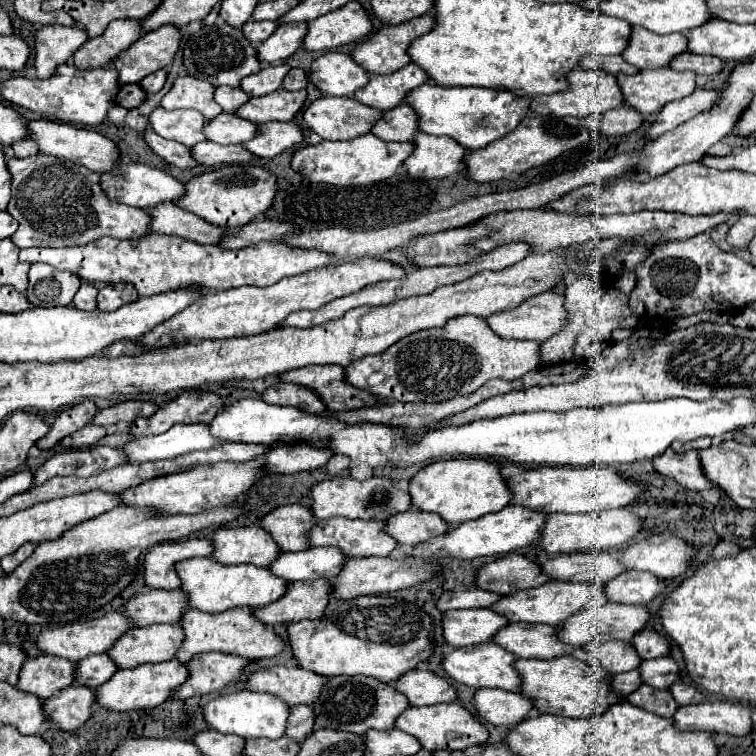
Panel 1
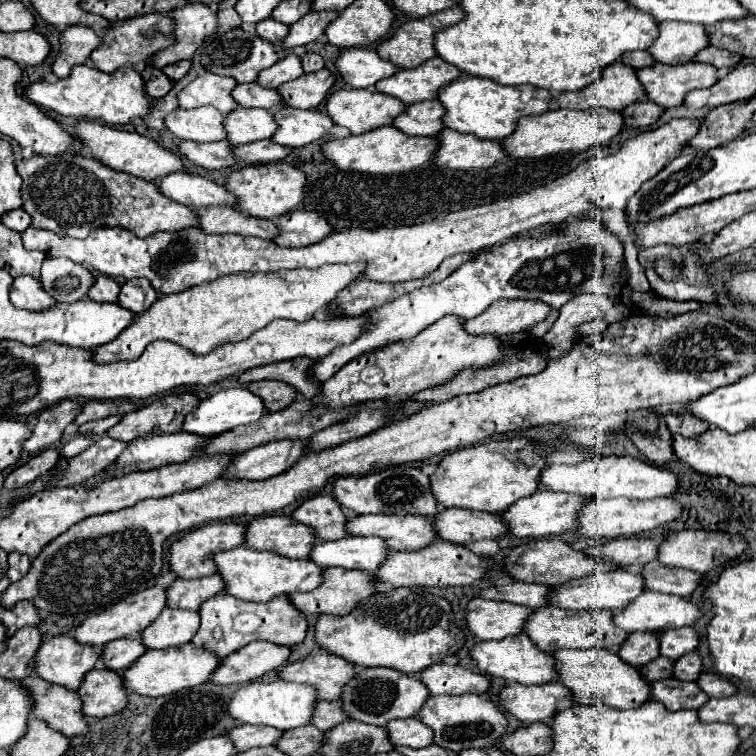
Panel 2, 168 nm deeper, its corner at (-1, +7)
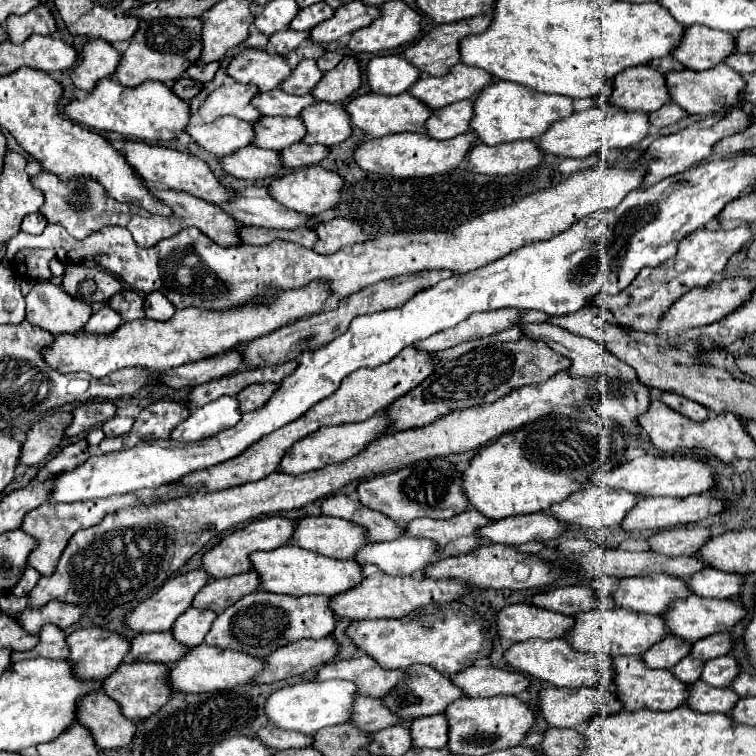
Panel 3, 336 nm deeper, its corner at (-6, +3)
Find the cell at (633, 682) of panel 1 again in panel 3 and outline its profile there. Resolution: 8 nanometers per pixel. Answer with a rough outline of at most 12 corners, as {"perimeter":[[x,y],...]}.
{"perimeter":[[684,660],[672,668],[678,680],[686,684],[700,678],[700,660]]}

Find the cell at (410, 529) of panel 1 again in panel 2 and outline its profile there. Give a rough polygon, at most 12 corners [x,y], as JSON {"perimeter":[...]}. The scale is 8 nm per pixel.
{"perimeter":[[447,508],[435,532],[453,544],[509,536],[499,514]]}

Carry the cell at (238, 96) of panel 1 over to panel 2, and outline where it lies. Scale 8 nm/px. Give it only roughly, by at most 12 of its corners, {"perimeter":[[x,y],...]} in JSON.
{"perimeter":[[239,84],[231,94],[243,108],[275,110],[277,90]]}

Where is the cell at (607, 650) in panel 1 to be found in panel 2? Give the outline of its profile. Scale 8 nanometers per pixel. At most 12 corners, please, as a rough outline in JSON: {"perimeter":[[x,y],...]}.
{"perimeter":[[635,632],[619,654],[633,666],[659,656],[659,636]]}

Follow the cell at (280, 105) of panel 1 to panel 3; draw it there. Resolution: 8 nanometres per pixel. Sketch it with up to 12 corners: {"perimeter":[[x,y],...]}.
{"perimeter":[[352,56],[310,92],[316,102],[344,102],[360,86]]}

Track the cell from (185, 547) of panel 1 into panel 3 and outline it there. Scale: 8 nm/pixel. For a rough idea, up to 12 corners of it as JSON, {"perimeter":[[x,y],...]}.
{"perimeter":[[262,518],[204,552],[210,578],[250,570],[248,554],[286,544],[294,522]]}

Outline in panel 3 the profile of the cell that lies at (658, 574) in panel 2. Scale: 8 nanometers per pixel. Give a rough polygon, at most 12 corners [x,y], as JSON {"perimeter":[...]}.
{"perimeter":[[702,568],[684,582],[702,598],[740,594],[738,574]]}

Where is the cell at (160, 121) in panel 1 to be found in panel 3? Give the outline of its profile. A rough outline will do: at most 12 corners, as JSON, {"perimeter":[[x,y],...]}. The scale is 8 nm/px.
{"perimeter":[[236,116],[210,124],[186,132],[214,156],[252,144],[252,124]]}

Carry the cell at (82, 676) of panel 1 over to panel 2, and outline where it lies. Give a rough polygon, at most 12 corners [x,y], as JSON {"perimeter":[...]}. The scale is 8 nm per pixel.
{"perimeter":[[119,638],[103,648],[105,668],[127,670],[145,652],[141,638]]}

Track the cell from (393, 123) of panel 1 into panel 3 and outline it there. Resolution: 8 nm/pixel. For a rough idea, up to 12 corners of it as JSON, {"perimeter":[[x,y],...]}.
{"perimeter":[[472,102],[438,108],[426,134],[448,140],[470,130]]}

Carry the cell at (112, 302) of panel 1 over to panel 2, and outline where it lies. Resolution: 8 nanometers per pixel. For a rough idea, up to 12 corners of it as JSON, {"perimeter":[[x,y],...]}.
{"perimeter":[[145,278],[121,286],[119,304],[133,314],[157,300]]}

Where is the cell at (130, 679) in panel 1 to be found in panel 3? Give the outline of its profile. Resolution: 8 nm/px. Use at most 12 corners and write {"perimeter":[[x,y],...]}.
{"perimeter":[[208,644],[168,670],[178,692],[244,686],[262,660]]}

